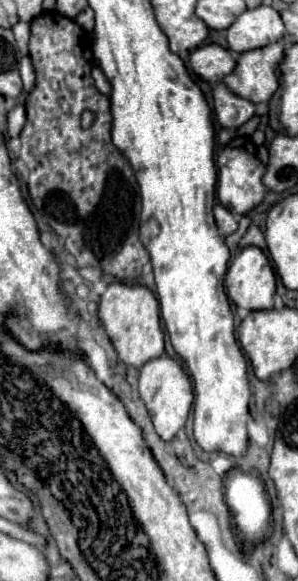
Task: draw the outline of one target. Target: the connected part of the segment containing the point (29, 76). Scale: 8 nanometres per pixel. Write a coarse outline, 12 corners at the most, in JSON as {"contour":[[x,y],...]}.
{"contour":[[29,56],[19,61],[23,87],[35,84],[35,71]]}

